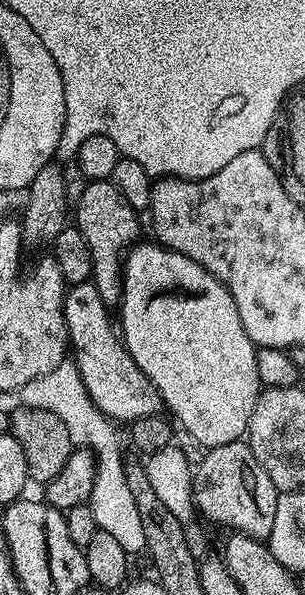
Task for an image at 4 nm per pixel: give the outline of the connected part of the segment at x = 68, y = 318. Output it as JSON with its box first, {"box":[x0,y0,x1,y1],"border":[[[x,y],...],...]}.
{"box":[63,282,164,425],"border":[[[94,282],[76,283],[66,288],[63,316],[67,326],[67,342],[80,371],[81,381],[93,405],[97,405],[103,415],[116,424],[130,425],[136,419],[159,415],[164,410],[163,398],[157,393],[153,381],[149,381],[149,377],[137,369],[137,361],[129,357],[122,338],[113,326],[112,316],[110,319],[107,311],[108,304],[101,301]]]}

